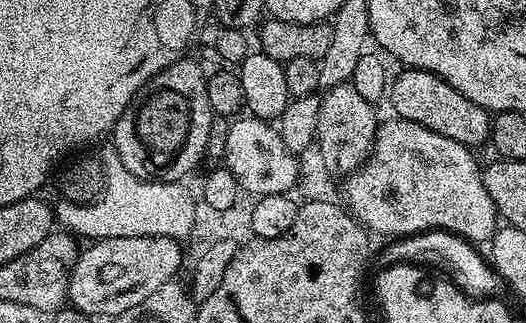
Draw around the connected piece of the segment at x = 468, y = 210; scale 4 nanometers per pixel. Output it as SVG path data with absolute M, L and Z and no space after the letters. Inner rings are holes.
M402 119L390 120L380 124L375 135L375 146L366 163L342 182L343 193L347 196L345 205L351 216L372 234L380 233L387 237L383 239L402 239L424 230L437 229L459 234L472 243L490 242L497 230L497 210L489 191L485 191L481 165L471 154L474 152L468 146L457 143L457 139L429 131L429 127Z

